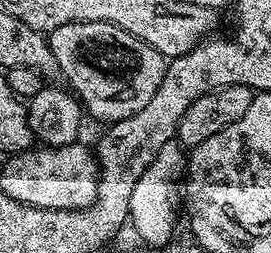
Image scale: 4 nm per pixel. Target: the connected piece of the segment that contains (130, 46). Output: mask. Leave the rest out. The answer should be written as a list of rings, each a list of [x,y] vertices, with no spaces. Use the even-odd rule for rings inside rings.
[[[68,23],[52,30],[48,40],[52,55],[56,55],[59,74],[63,78],[66,76],[65,84],[76,94],[82,109],[101,123],[113,123],[128,119],[128,115],[136,115],[136,111],[156,95],[156,87],[160,87],[166,74],[167,58],[161,57],[148,43],[109,23]]]

